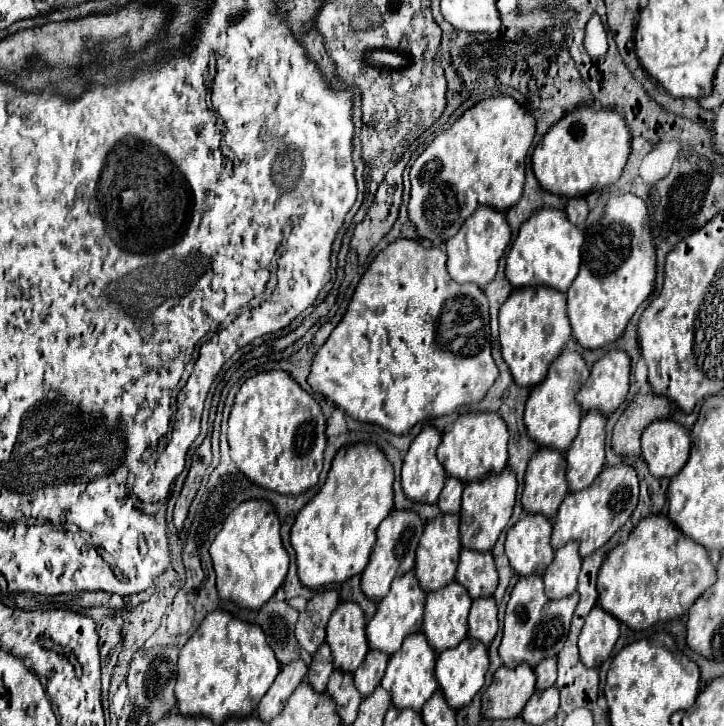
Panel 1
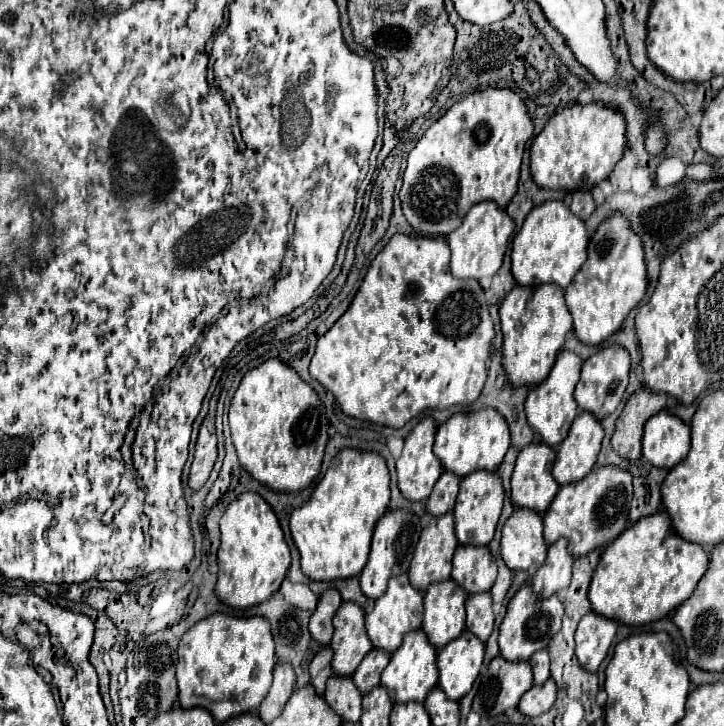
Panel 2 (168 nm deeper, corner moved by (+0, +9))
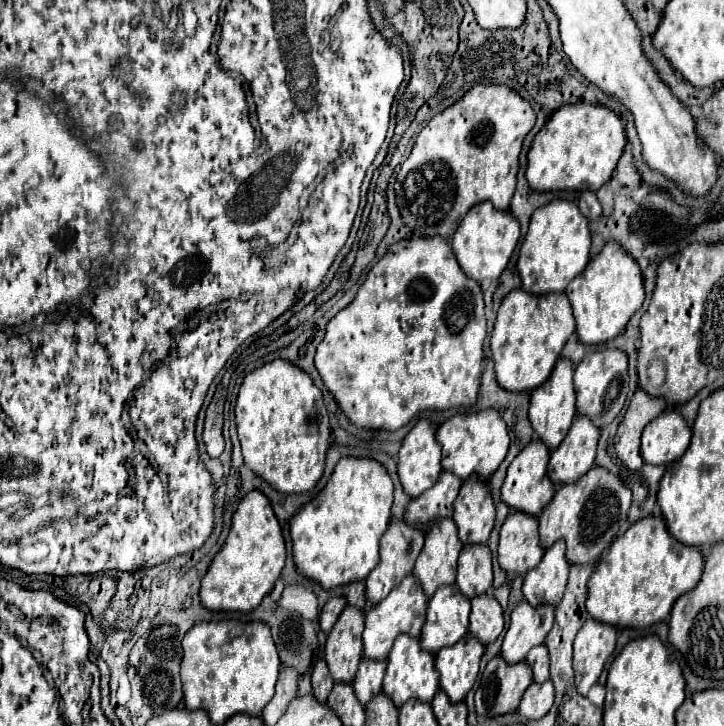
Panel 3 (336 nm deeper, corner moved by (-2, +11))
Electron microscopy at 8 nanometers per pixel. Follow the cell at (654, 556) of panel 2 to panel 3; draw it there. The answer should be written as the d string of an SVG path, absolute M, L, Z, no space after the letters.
M647 516L631 524L625 534L613 540L607 554L599 558L589 578L587 612L597 622L617 628L647 628L663 622L675 600L697 586L701 570L703 556L699 548L677 542L667 532L663 518Z

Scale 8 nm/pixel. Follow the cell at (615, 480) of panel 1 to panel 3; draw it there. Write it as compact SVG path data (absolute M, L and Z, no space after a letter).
M593 466L587 474L579 478L575 484L561 486L551 504L543 508L539 520L539 538L541 546L549 548L557 540L565 540L567 544L567 560L569 564L589 564L597 562L601 552L629 528L627 510L631 506L631 490L613 476L607 468Z

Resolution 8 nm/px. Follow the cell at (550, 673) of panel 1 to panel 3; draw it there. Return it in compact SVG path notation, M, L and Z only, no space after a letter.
M539 644L535 646L525 662L531 666L531 672L533 672L533 680L535 682L545 682L549 678L549 652L545 648L545 644Z

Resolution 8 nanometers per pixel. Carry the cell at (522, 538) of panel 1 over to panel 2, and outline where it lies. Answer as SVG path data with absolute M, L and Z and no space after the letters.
M517 508L503 526L501 558L511 570L535 572L547 556L543 540L543 516L535 510Z

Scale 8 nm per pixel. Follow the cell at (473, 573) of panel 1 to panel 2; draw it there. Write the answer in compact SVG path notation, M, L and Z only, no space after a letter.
M459 546L455 550L453 558L453 572L451 578L465 588L467 594L477 594L477 592L487 592L495 584L497 578L497 564L489 552L487 546Z

